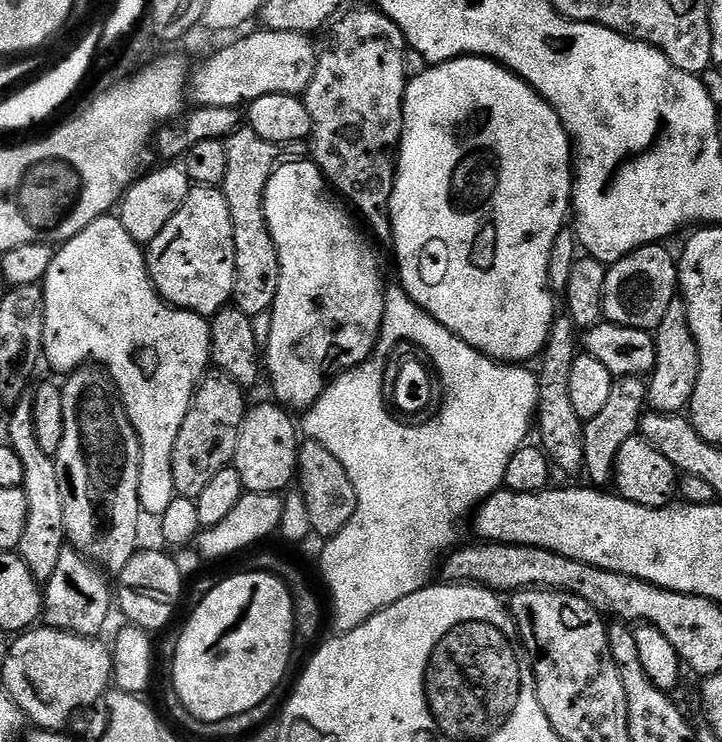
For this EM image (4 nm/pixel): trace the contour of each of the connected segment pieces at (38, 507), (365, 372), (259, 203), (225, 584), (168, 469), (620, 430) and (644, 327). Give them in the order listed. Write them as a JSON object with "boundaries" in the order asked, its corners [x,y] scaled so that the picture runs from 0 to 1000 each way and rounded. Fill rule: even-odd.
{"boundaries":[[[[39,536],[29,538],[15,551],[17,562],[11,566],[10,597],[30,617],[30,639],[33,640],[33,664],[39,678],[39,697],[36,714],[30,714],[26,747],[42,763],[42,774],[57,784],[65,784],[69,774],[75,774],[80,764],[80,752],[91,736],[89,721],[89,699],[86,698],[86,660],[80,655],[80,633],[73,616],[53,601],[53,585],[47,582],[46,540]]],[[[544,385],[544,388],[539,387],[536,392],[533,392],[529,445],[526,446],[521,469],[515,474],[515,481],[507,488],[497,491],[496,495],[488,497],[486,501],[475,501],[474,505],[464,508],[464,511],[456,516],[454,524],[440,536],[440,542],[435,542],[431,550],[420,557],[421,571],[418,566],[420,586],[439,593],[446,601],[452,601],[452,606],[457,606],[457,612],[463,612],[463,617],[468,617],[468,623],[474,623],[479,639],[485,639],[485,650],[490,650],[490,660],[496,671],[496,682],[490,687],[490,698],[485,698],[485,704],[479,704],[479,709],[474,709],[474,714],[470,720],[458,724],[458,726],[450,732],[454,735],[443,744],[443,765],[449,770],[449,782],[454,786],[454,798],[460,802],[457,836],[458,840],[460,836],[465,840],[464,850],[467,853],[483,852],[496,844],[501,844],[501,838],[507,838],[514,830],[529,823],[529,821],[539,819],[546,811],[551,811],[557,806],[573,801],[580,792],[589,791],[589,788],[600,780],[600,778],[597,779],[598,771],[601,776],[616,745],[633,737],[632,705],[634,705],[641,695],[652,697],[661,683],[669,679],[670,673],[698,658],[701,628],[706,628],[706,617],[712,617],[712,612],[716,606],[727,602],[730,593],[726,592],[730,590],[731,581],[738,581],[740,577],[742,549],[745,547],[745,515],[742,513],[744,503],[738,500],[738,497],[735,501],[731,496],[735,495],[716,493],[709,488],[680,485],[673,477],[657,472],[657,466],[640,461],[640,456],[634,456],[634,450],[618,445],[618,439],[612,439],[596,422],[584,419],[580,412],[560,395],[558,388]],[[558,458],[565,462],[561,465],[591,477],[598,495],[602,496],[607,505],[609,505],[609,520],[615,526],[615,538],[611,543],[609,554],[605,555],[591,571],[579,571],[575,574],[569,571],[553,571],[553,569],[537,557],[537,547],[532,542],[529,503],[533,500],[535,487],[550,473],[551,466],[554,466],[548,464],[557,462]]],[[[334,170],[313,190],[313,240],[307,257],[313,278],[319,278],[319,294],[324,305],[324,337],[327,338],[327,384],[320,408],[335,423],[346,427],[375,422],[377,408],[385,396],[388,354],[380,321],[368,305],[366,257],[374,245],[382,222],[389,220],[389,195],[366,190],[349,171]]],[[[364,768],[355,771],[332,771],[328,776],[316,776],[310,783],[295,786],[291,801],[285,801],[276,810],[277,815],[266,825],[266,832],[260,836],[260,842],[255,846],[255,853],[249,857],[249,864],[244,868],[244,885],[238,889],[238,922],[244,926],[244,938],[249,942],[249,949],[267,966],[267,972],[280,976],[295,976],[324,968],[330,962],[341,962],[352,957],[352,951],[373,947],[377,931],[393,916],[393,910],[399,906],[399,894],[404,889],[404,868],[410,854],[410,829],[404,815],[404,802],[402,795],[393,788],[393,783],[386,776]]],[[[151,288],[137,291],[119,310],[114,310],[102,321],[89,325],[82,330],[80,338],[73,344],[69,353],[69,364],[61,371],[58,379],[61,389],[61,406],[64,418],[61,419],[61,473],[58,476],[64,491],[68,491],[78,501],[98,504],[107,496],[118,495],[123,488],[137,493],[155,508],[157,518],[161,519],[162,528],[166,530],[166,539],[177,555],[180,569],[194,592],[194,687],[201,697],[220,698],[230,693],[230,686],[235,677],[244,674],[245,666],[241,660],[241,596],[247,596],[247,580],[252,580],[252,569],[258,569],[258,558],[263,553],[263,542],[271,530],[271,522],[283,511],[291,496],[294,482],[294,445],[289,433],[273,420],[259,420],[251,415],[241,415],[231,410],[216,394],[211,383],[211,376],[205,368],[205,346],[201,336],[180,315],[175,315],[175,305],[169,305],[165,290]]],[[[861,507],[849,516],[845,536],[838,550],[824,563],[817,563],[809,573],[809,594],[812,596],[812,617],[809,636],[819,651],[825,655],[842,655],[853,640],[853,619],[856,606],[874,588],[886,581],[886,566],[898,543],[896,516],[885,507]]],[[[918,327],[893,329],[842,361],[837,387],[837,431],[841,435],[896,447],[922,429],[922,418],[939,403],[942,369],[938,346],[929,345],[920,333]]]]}

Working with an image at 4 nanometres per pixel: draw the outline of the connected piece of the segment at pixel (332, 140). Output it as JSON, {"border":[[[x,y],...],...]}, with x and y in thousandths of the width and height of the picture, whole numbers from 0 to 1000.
{"border":[[[525,11],[481,16],[453,39],[454,50],[440,65],[435,105],[418,127],[432,162],[429,214],[492,282],[508,311],[522,325],[537,326],[543,322],[540,267],[560,174],[560,124],[568,106],[562,73],[568,66],[553,35]]]}

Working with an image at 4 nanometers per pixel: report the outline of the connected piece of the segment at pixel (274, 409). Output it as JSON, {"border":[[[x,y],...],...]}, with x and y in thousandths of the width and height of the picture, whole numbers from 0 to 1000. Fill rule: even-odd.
{"border":[[[386,543],[355,544],[342,551],[338,558],[338,567],[330,585],[330,601],[327,602],[327,617],[324,629],[335,644],[335,655],[339,663],[361,663],[374,666],[375,663],[388,666],[400,656],[399,651],[410,647],[410,612],[416,608],[417,594],[410,593],[413,588],[413,571],[404,567],[406,557]]]}

